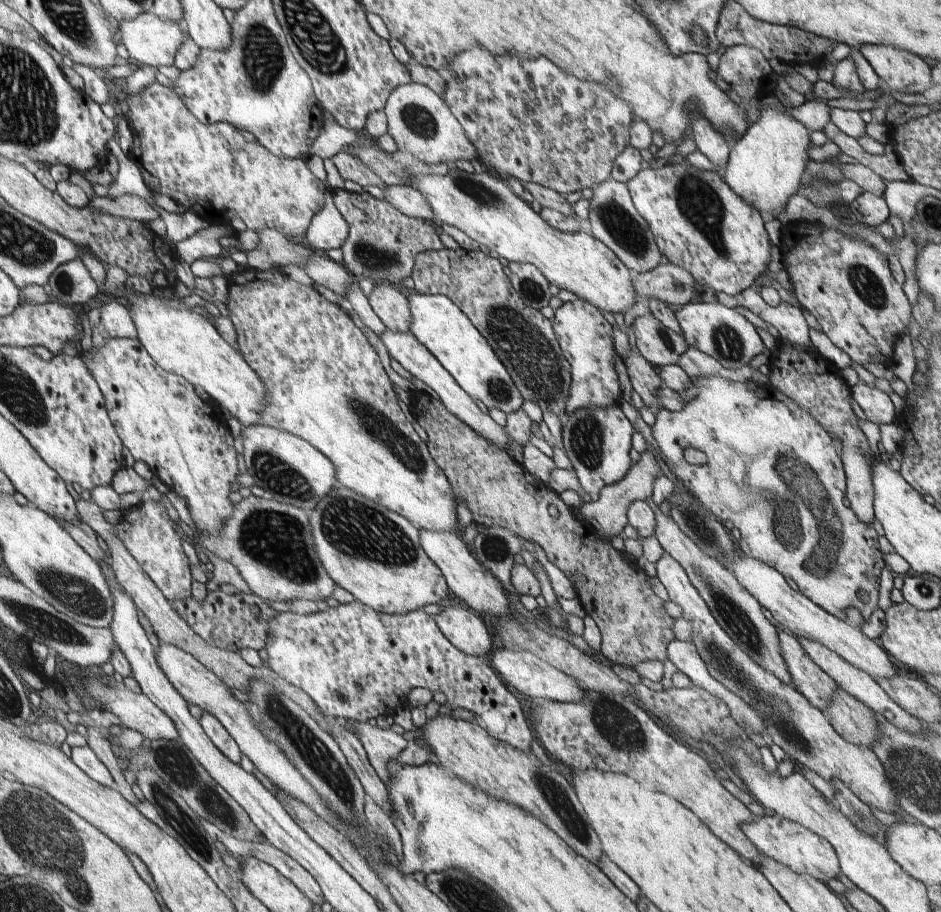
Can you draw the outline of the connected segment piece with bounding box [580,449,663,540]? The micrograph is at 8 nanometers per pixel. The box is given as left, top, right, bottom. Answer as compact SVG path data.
M645 450L641 454L640 460L634 463L630 472L626 473L620 483L611 484L604 488L598 497L590 503L585 503L580 508L580 516L583 519L595 518L602 527L600 535L604 539L610 539L614 535L623 534L623 528L629 523L627 510L634 501L646 501L652 495L652 483L655 478L663 475L662 468L654 454L650 450Z

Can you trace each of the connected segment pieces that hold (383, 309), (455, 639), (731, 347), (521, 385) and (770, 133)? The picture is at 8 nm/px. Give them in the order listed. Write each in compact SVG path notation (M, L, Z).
M390 283L376 286L369 303L388 331L412 333L413 314L410 300Z
M460 606L447 607L434 616L441 631L463 653L489 657L496 644L485 618Z
M690 301L682 305L675 315L688 346L711 356L720 367L732 370L746 367L755 356L764 352L764 342L756 327L735 308L731 309L719 303Z
M462 247L454 249L442 248L418 253L411 274L415 282L415 290L423 295L446 295L466 313L475 324L480 334L496 352L496 356L506 364L521 395L526 400L538 402L543 412L553 412L564 418L565 404L569 398L569 388L572 386L572 372L569 360L566 358L560 342L554 340L553 322L540 316L538 309L525 304L520 294L508 282L504 268L498 260L490 258L482 251L467 251Z
M762 107L755 123L738 139L729 151L729 164L722 175L729 187L749 205L766 213L769 219L784 211L788 198L799 192L806 176L808 150L813 145L811 131L788 113L772 107Z

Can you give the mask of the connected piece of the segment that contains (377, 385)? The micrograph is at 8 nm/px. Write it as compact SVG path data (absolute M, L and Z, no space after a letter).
M276 267L265 271L247 268L228 279L226 305L237 332L236 347L269 390L267 408L262 412L268 427L294 433L309 441L338 464L340 485L377 501L406 517L419 530L456 533L456 495L445 471L428 452L426 443L408 424L398 406L392 382L376 362L376 352L366 336L338 306L328 302L314 288L290 280Z

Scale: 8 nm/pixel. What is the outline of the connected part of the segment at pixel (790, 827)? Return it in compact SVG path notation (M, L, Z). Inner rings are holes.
M765 814L763 818L756 816L752 823L745 823L742 828L749 840L753 841L766 857L784 863L784 866L798 874L811 876L827 884L828 880L837 879L838 874L842 872L832 844L798 822L792 822L776 814Z

